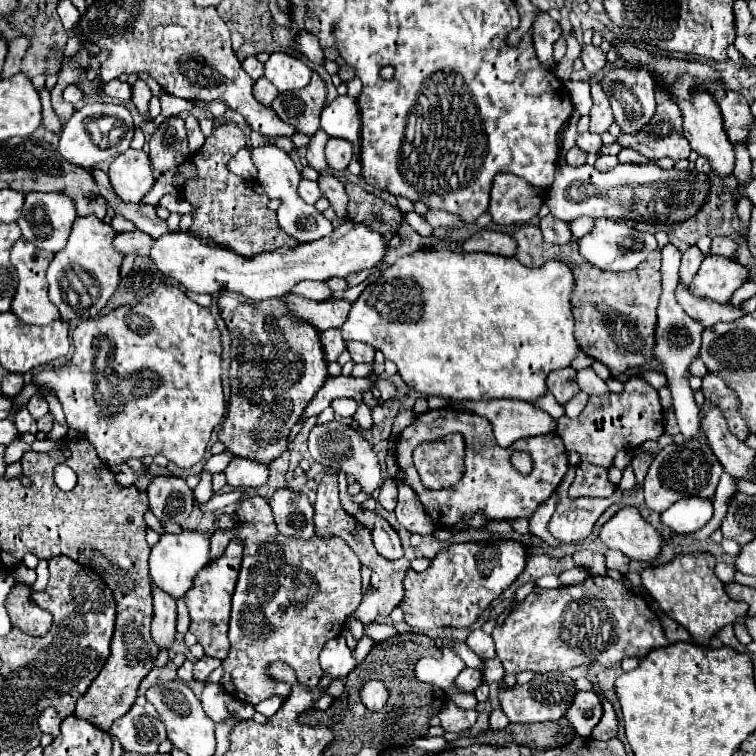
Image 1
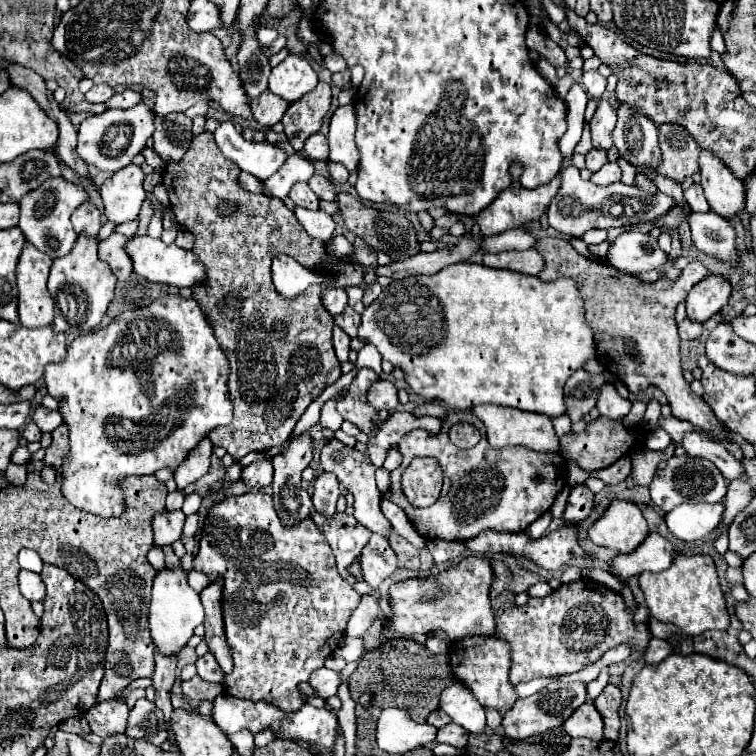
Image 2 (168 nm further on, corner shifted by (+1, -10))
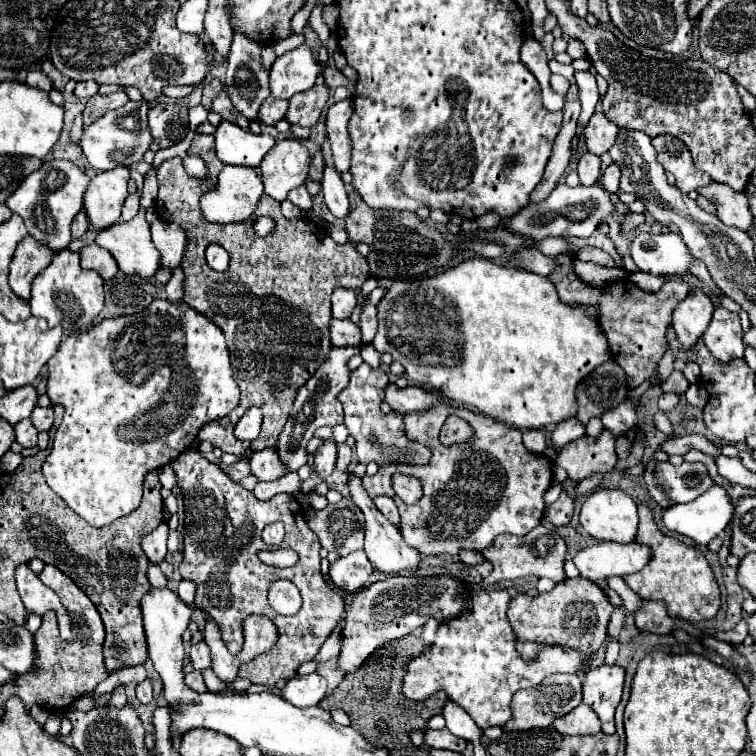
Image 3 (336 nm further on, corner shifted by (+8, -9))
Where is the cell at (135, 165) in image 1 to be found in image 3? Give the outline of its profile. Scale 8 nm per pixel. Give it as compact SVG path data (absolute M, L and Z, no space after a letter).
M116 167L112 171L102 171L92 177L84 193L84 211L90 225L100 231L120 221L120 211L128 195L126 183L130 171L126 167Z

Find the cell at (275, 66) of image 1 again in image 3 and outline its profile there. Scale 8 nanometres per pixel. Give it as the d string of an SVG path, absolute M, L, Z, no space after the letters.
M300 45L280 55L270 69L272 97L290 99L294 93L310 89L320 71L320 63L308 45Z

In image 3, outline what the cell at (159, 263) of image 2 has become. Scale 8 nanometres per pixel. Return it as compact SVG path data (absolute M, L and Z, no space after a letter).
M201 105L193 106L188 111L190 131L186 135L185 139L176 143L172 147L161 149L155 153L154 161L150 166L150 169L144 175L144 185L140 198L140 210L138 215L130 221L124 221L124 223L116 223L104 231L100 231L96 235L96 243L104 249L108 249L112 253L112 257L116 259L118 267L122 273L126 275L140 275L140 277L152 277L156 273L156 269L160 269L160 257L158 257L158 251L156 247L152 245L152 239L150 239L150 224L145 219L146 209L156 204L158 195L158 182L156 179L156 169L166 159L179 156L184 161L184 167L186 167L186 173L196 177L196 179L206 179L208 175L208 169L206 169L206 163L202 157L198 155L188 155L187 151L192 143L192 139L196 134L196 129L200 123L207 120L208 111Z

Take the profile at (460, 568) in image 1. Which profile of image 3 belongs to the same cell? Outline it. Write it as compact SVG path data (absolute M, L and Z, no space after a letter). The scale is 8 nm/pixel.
M448 575L438 577L388 577L384 581L372 583L366 589L350 593L344 597L344 617L342 617L342 647L338 653L338 669L344 673L356 671L366 657L380 645L410 635L414 629L422 627L428 617L446 621L458 617L464 609L466 591L458 593L458 579Z

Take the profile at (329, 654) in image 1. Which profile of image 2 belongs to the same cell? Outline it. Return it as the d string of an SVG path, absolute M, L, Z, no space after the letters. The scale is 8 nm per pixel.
M319 668L311 674L311 680L309 684L315 688L315 692L321 696L321 698L329 698L329 696L335 696L337 694L337 688L341 684L341 678L335 670L329 670L329 668Z

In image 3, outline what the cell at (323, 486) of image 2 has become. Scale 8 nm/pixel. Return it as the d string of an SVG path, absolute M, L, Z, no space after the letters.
M324 441L324 445L314 453L314 469L320 477L326 477L334 471L336 465L336 443Z

